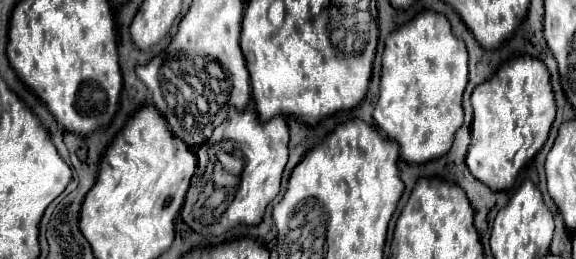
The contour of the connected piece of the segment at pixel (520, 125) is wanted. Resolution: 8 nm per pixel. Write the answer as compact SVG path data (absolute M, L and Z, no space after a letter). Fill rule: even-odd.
M529 55L515 57L473 91L471 103L473 125L467 167L475 179L493 191L507 191L513 187L519 171L535 157L549 137L549 129L555 119L549 71L539 59Z

